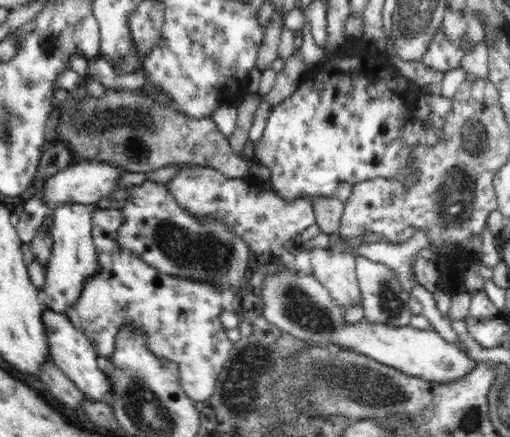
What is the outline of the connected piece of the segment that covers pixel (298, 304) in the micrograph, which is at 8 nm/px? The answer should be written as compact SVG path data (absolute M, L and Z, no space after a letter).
M281 272L266 275L262 291L254 297L264 304L262 314L268 324L276 325L280 331L293 335L296 340L306 340L307 344L338 344L346 350L366 356L370 360L400 370L407 376L422 378L428 382L451 382L465 376L479 361L468 357L464 349L448 343L434 330L414 328L410 325L387 326L369 323L362 319L360 323L346 323L345 309L335 303L328 289L322 285L313 273Z

